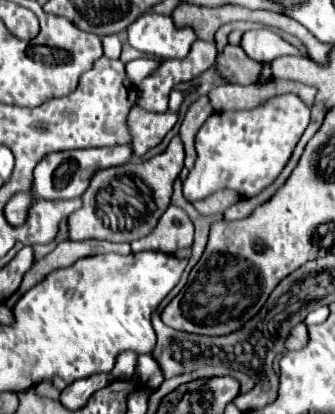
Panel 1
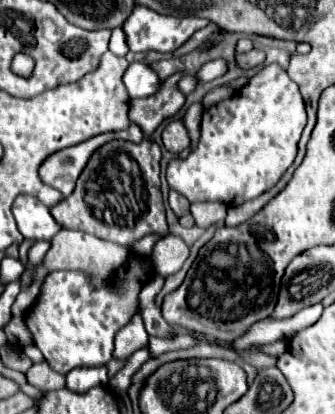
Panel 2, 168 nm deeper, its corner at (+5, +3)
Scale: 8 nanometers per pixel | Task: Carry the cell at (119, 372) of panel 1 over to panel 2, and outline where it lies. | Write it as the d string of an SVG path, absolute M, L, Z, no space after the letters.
M140 313L118 331L116 335L116 349L114 349L114 359L126 361L134 351L148 347L148 333L144 329L144 323L140 319Z

